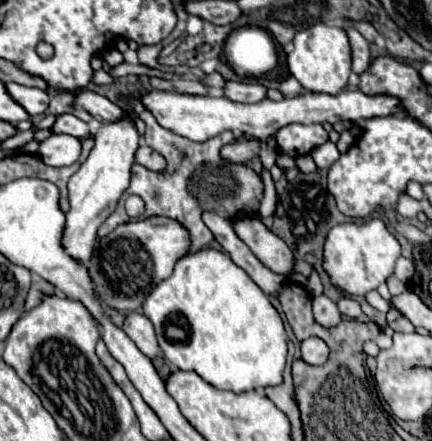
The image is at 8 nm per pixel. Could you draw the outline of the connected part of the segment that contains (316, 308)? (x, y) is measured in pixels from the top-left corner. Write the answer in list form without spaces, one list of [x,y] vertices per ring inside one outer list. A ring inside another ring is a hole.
[[[325,295],[313,297],[313,315],[321,327],[337,327],[341,323],[339,307]]]

